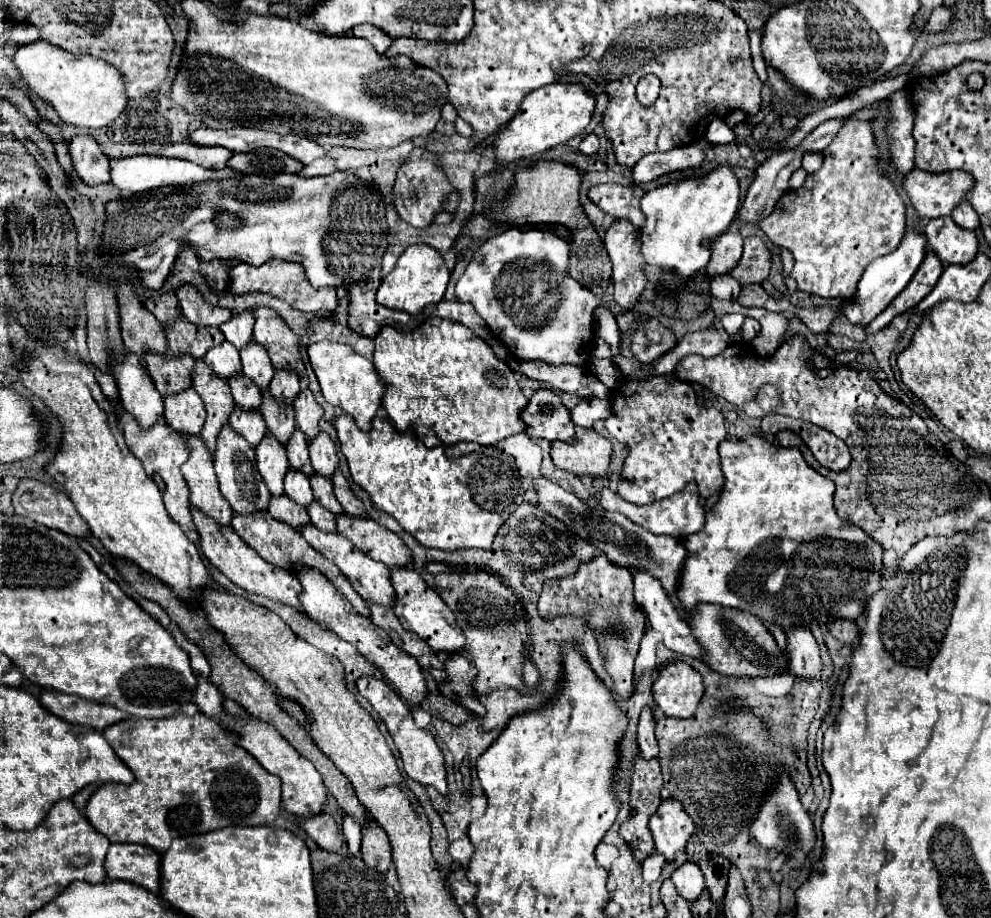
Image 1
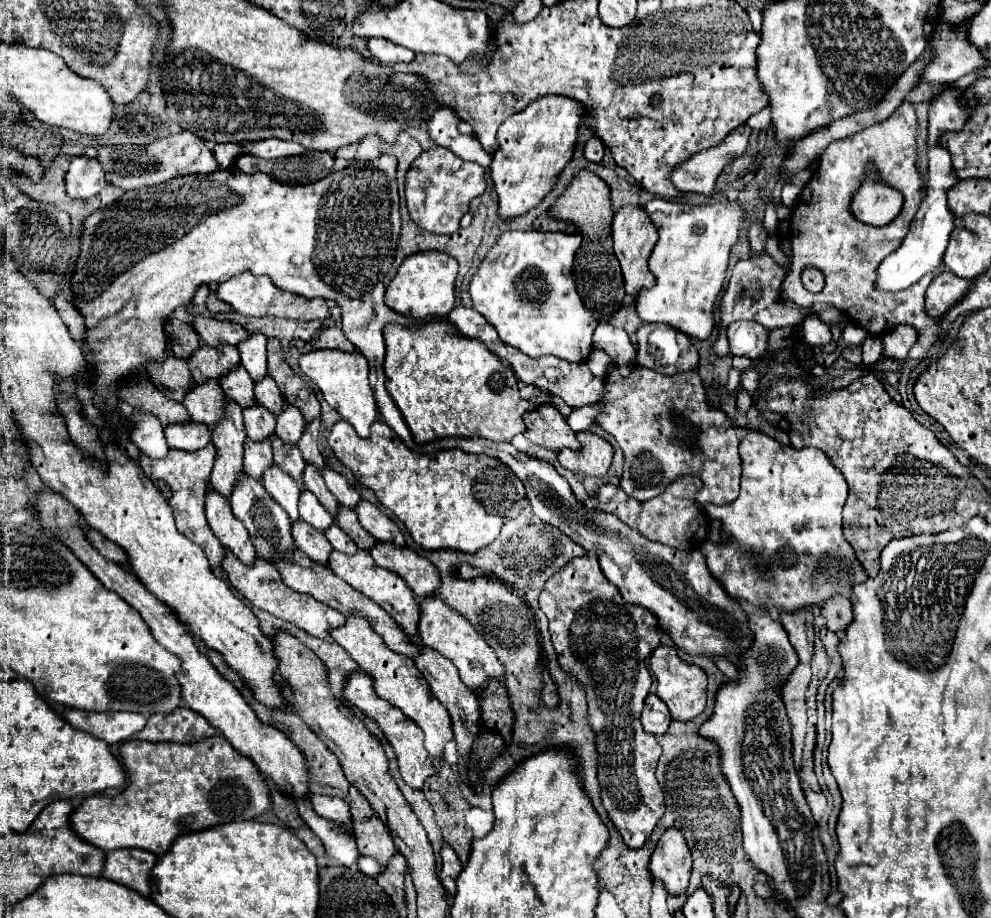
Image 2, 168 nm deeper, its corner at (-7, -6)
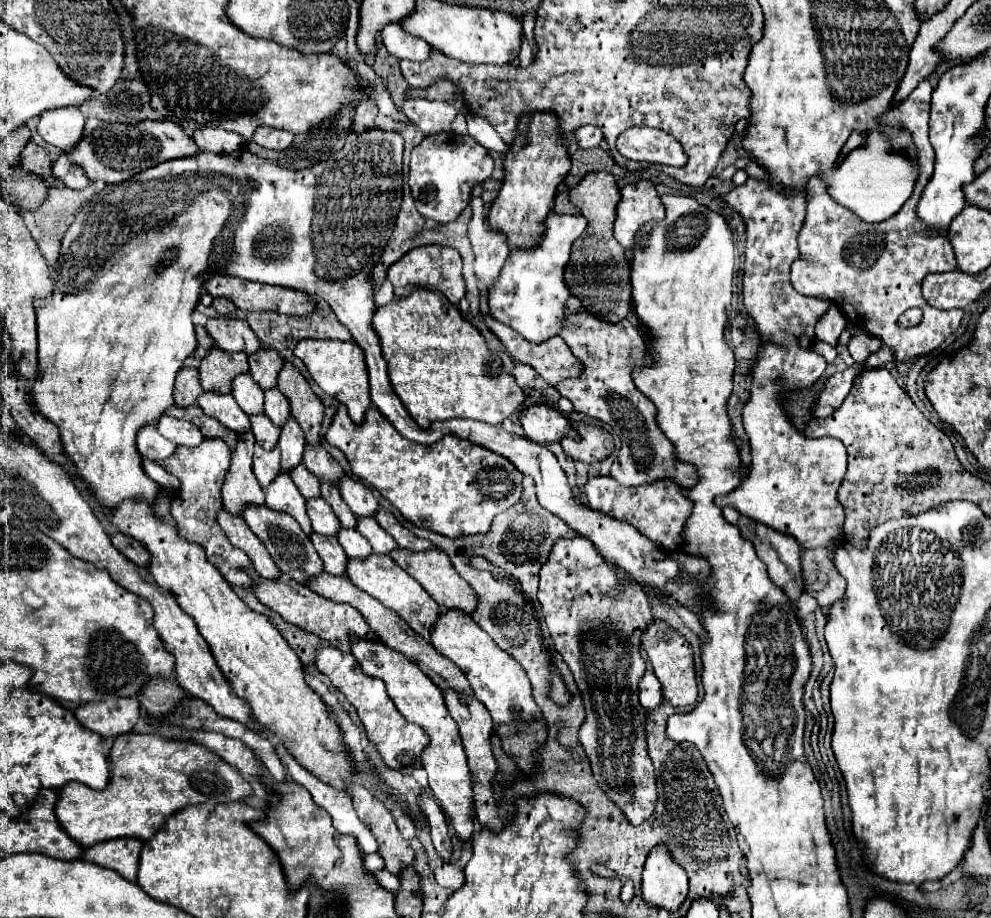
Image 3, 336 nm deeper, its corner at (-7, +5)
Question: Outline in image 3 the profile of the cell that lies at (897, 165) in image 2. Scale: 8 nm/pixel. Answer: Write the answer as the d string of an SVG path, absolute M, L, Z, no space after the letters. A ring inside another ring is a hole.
M922 80L918 84L918 88L914 88L912 94L904 102L900 102L896 108L890 108L888 112L884 112L884 116L880 116L880 124L888 124L888 126L910 132L912 140L916 144L918 180L916 180L912 196L904 204L904 208L900 208L900 212L896 216L892 216L890 220L884 220L880 224L866 224L854 212L848 212L848 208L840 208L840 204L834 204L832 196L828 196L828 186L824 184L824 180L820 176L812 176L812 180L808 180L808 184L806 184L806 196L808 196L806 220L798 234L798 248L800 248L802 260L796 260L792 264L792 272L790 272L790 282L796 292L800 292L804 296L814 296L814 298L824 296L824 298L836 302L852 326L868 332L872 336L878 336L884 344L888 344L894 350L896 360L906 360L906 358L914 358L914 356L932 352L958 328L958 324L962 320L962 310L932 308L926 304L926 300L922 296L922 280L928 274L956 270L956 258L954 258L954 252L952 252L952 246L948 240L948 231L928 230L916 218L916 204L918 204L920 192L924 190L924 186L928 184L928 180L934 172L934 150L928 142L928 112L926 112L926 104L930 106L930 92L932 92L930 82ZM908 308L920 308L924 312L924 318L918 326L902 330L902 328L898 328L896 322L898 322L898 316L902 312L906 312Z

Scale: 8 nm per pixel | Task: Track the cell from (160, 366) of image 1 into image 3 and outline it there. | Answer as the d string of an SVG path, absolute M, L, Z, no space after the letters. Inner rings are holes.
M202 392L198 406L212 418L220 420L226 428L234 432L246 432L250 430L250 420L242 412L242 408L236 404L234 396L216 396L216 392Z

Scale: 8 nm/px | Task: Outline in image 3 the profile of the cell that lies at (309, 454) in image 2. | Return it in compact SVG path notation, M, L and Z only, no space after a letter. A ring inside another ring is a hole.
M306 444L306 448L304 448L304 464L322 482L336 484L344 476L344 470L340 468L340 464L320 444L316 444L316 446Z

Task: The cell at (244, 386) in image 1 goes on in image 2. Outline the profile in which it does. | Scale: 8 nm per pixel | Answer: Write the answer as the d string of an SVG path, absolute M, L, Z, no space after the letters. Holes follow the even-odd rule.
M256 405L244 411L244 425L246 433L252 441L266 441L272 437L274 427L276 427L276 415L270 411L264 411L264 407Z

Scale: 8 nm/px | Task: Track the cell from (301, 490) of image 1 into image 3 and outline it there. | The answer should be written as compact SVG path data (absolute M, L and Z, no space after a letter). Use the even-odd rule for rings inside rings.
M310 498L306 502L306 506L308 506L308 516L312 520L314 532L320 532L324 536L336 536L336 532L340 528L340 522L334 516L328 502L322 500L322 498Z

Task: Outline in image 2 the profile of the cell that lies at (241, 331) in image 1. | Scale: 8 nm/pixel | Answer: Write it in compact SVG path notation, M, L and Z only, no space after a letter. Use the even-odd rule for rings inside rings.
M250 335L246 343L240 343L238 347L242 367L250 373L250 377L258 383L262 381L268 371L266 371L266 339L264 335Z

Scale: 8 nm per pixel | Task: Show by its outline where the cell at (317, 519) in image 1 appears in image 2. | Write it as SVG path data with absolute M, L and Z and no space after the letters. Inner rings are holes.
M332 525L324 535L326 535L326 539L332 543L332 547L336 551L342 551L346 555L354 555L358 551L356 543L352 543L352 539L348 539L348 535L338 525Z

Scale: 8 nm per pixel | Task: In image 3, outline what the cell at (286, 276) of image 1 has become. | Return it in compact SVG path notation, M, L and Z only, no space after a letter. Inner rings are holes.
M212 276L204 284L206 292L216 296L224 296L234 302L236 308L240 310L272 310L272 312L282 312L288 316L306 316L314 312L314 302L308 300L308 296L300 290L290 290L284 286L270 286L270 284L260 284L260 282L250 282L250 280L240 280L238 276Z

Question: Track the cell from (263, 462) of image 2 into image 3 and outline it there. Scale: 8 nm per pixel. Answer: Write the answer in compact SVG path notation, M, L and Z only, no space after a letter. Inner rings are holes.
M254 444L254 474L262 488L266 488L274 476L280 472L280 448L276 446L272 452Z

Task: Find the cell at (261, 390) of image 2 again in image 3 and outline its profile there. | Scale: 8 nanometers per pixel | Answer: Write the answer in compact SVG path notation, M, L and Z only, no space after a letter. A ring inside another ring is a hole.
M272 388L272 392L264 392L264 414L276 426L282 426L286 422L286 418L290 416L288 398L278 388Z

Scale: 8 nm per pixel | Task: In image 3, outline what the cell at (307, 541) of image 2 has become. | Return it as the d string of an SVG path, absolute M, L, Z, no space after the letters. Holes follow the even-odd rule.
M312 532L310 540L324 562L324 570L330 574L344 574L344 566L346 566L348 556L342 550L342 546L338 544L338 540L334 536L320 536L316 532Z

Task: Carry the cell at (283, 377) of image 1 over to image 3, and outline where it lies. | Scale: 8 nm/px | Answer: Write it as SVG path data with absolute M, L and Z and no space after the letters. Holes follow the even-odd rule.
M290 416L288 424L284 424L278 446L282 450L282 472L290 472L302 462L302 450L306 446L306 440L302 428L296 424L296 418Z

